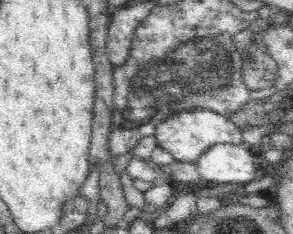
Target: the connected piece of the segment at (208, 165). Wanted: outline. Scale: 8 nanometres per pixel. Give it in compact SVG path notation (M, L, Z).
M217 144L217 146L209 148L205 154L201 154L201 158L199 158L199 162L196 164L202 178L202 183L215 185L219 182L225 182L246 185L249 182L253 182L257 178L257 169L262 164L260 159L255 156L255 153L255 149L246 149L243 145Z

